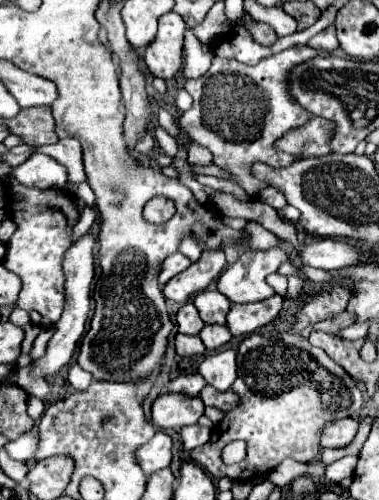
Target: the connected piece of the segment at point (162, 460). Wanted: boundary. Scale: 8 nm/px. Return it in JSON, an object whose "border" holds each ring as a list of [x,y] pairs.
{"border":[[[158,430],[154,434],[154,438],[144,448],[140,448],[136,452],[136,460],[138,460],[138,466],[144,470],[146,476],[170,466],[170,460],[172,460],[172,440],[170,440],[170,436],[162,430]]]}

